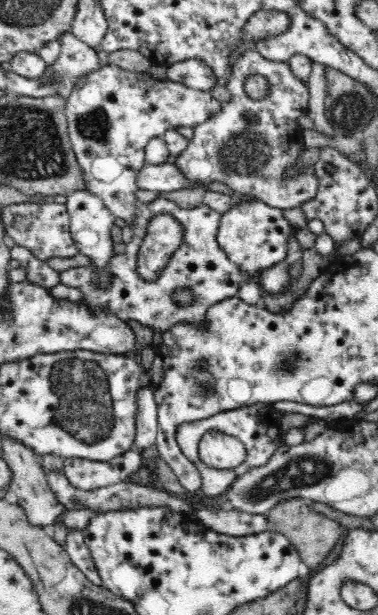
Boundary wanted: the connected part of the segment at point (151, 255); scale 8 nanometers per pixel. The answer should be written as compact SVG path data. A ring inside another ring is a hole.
M170 213L152 217L138 251L136 273L148 283L158 281L172 255L184 243L184 233L184 225Z

